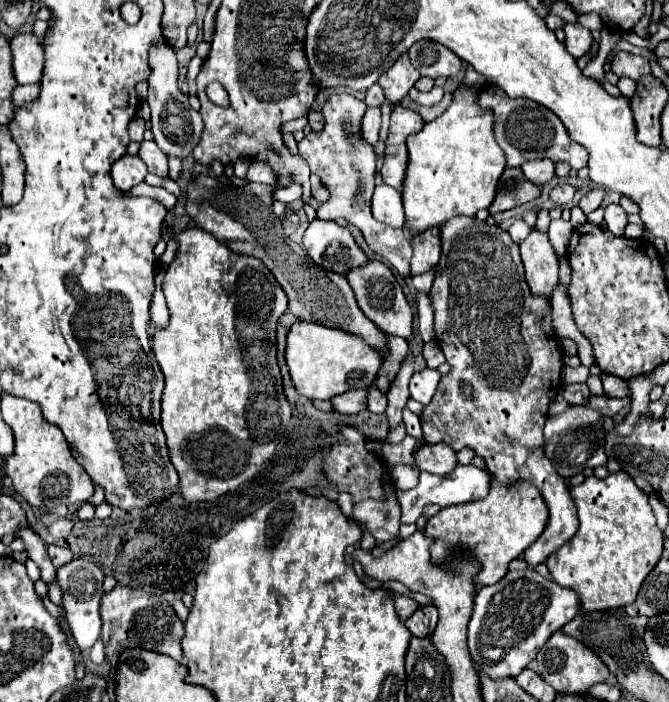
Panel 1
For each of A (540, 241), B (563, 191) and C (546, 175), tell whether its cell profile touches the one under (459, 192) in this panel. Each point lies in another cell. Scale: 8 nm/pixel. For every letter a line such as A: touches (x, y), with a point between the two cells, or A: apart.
A: apart
B: apart
C: apart

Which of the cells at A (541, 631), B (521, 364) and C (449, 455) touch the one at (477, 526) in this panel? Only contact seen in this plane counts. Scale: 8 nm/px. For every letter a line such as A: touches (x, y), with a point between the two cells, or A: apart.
A: touches (495, 582)
B: touches (541, 497)
C: apart

